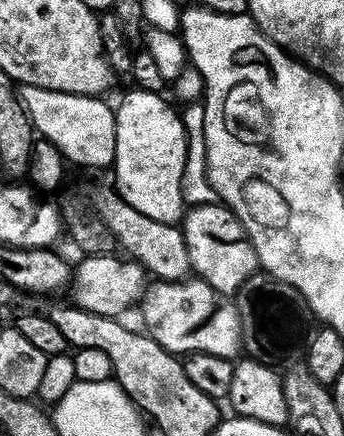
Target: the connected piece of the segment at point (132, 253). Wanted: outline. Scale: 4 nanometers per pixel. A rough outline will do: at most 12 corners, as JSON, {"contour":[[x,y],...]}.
{"contour":[[117,191],[103,222],[129,259],[158,280],[191,275],[178,224],[148,218]]}

